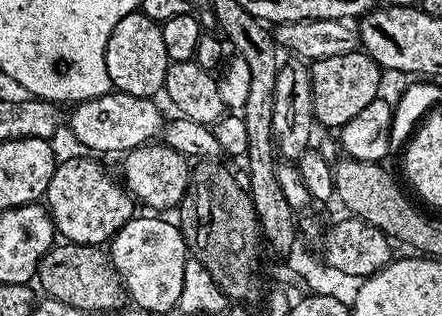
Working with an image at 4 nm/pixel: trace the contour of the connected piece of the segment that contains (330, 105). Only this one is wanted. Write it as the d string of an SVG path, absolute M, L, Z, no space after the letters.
M361 49L348 52L344 56L328 56L324 60L310 62L308 69L312 84L314 117L319 127L340 128L348 124L352 116L360 116L360 111L368 108L368 104L378 98L377 88L380 86L383 69Z

